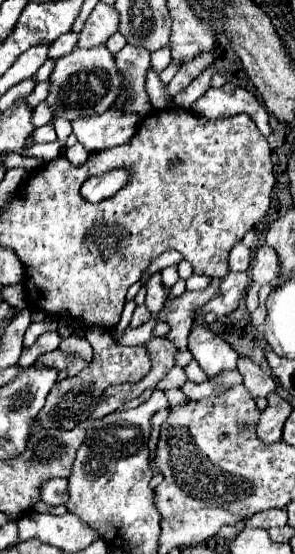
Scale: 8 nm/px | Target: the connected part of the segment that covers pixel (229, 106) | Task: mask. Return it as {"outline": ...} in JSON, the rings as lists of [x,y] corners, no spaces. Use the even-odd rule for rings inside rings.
{"outline":[[[227,82],[221,88],[209,88],[199,100],[195,100],[191,104],[191,112],[197,116],[203,116],[207,120],[229,118],[229,116],[245,112],[253,118],[253,122],[257,124],[257,128],[261,130],[263,136],[271,134],[269,114],[263,108],[263,104],[259,104],[257,98],[249,90],[245,90],[233,82]]]}

